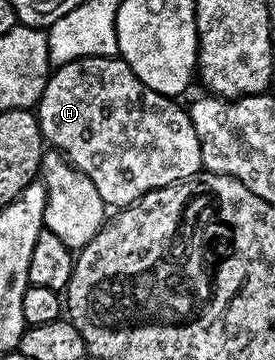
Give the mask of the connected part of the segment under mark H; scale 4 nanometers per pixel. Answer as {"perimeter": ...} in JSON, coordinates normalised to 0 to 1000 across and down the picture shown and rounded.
{"perimeter":[[[440,158],[415,161],[284,161],[233,183],[207,183],[189,192],[156,264],[135,286],[135,314],[142,322],[142,353],[156,369],[156,392],[175,408],[207,414],[258,450],[276,472],[338,506],[353,533],[364,536],[393,575],[444,578],[451,572],[480,572],[502,550],[527,544],[542,533],[556,533],[571,522],[600,522],[633,506],[655,506],[676,494],[695,494],[705,483],[738,472],[738,436],[731,433],[731,400],[716,389],[716,367],[695,342],[695,319],[676,303],[665,306],[647,294],[651,286],[633,269],[607,269],[556,253],[535,242],[513,222],[473,194],[469,178],[451,172]]]}

